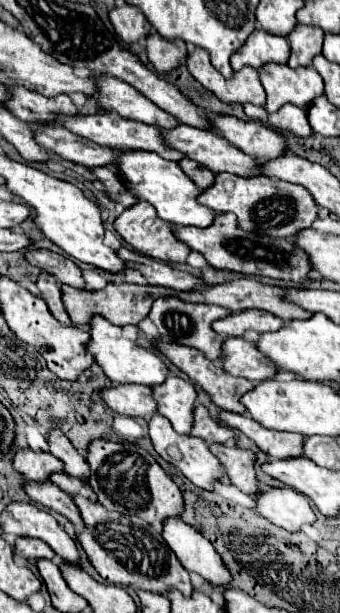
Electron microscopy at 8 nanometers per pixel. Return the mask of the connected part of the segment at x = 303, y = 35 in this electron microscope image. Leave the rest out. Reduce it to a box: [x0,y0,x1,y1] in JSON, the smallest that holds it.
[287,24,323,68]

